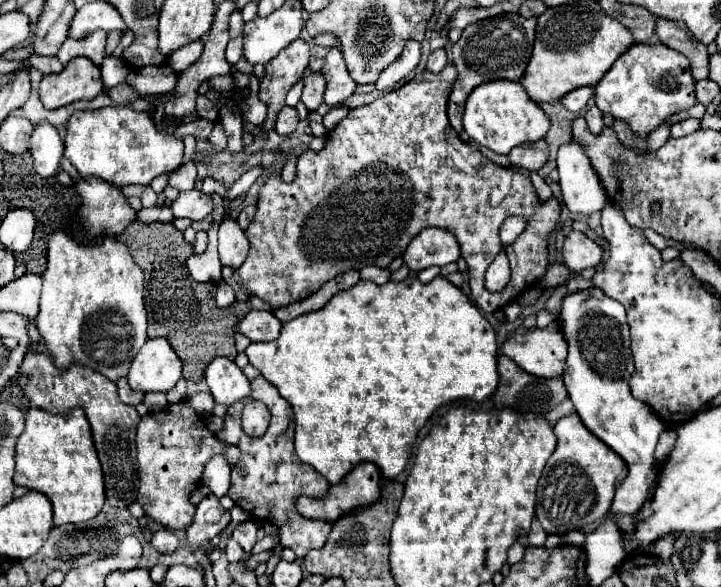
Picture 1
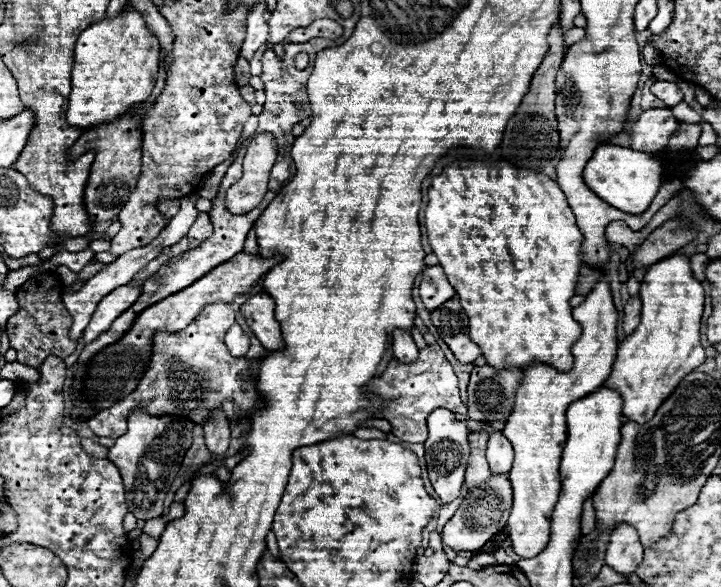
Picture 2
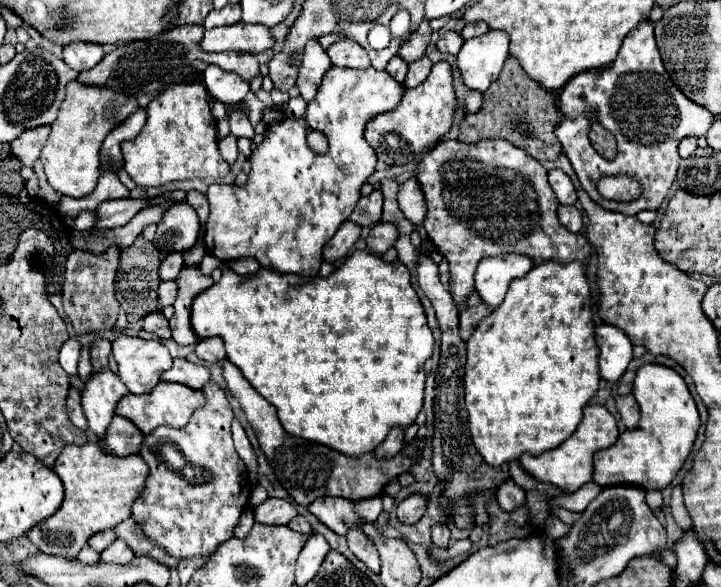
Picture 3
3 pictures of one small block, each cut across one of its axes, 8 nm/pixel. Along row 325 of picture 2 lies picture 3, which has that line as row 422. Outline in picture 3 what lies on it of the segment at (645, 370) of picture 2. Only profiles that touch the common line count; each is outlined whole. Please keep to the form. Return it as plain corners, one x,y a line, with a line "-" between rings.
644,364
634,378
632,396
640,406
640,430
630,430
619,435
614,448
594,454
594,482
600,486
632,484
646,490
662,490
682,468
688,458
700,416
696,402
678,372
660,364

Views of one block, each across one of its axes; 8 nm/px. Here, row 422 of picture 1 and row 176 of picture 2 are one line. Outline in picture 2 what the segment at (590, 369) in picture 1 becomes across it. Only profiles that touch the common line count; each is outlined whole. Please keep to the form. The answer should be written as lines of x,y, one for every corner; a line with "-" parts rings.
598,146
594,156
588,160
584,168
584,182
610,206
632,214
640,216
648,210
652,204
658,188
664,182
664,156
662,154
646,154
646,152
636,152
632,148
622,148
622,146

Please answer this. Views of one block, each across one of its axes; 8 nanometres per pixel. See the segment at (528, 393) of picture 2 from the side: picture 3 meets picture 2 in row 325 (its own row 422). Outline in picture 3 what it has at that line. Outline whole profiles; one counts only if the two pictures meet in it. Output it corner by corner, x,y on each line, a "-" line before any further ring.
588,404
584,408
584,418
582,418
580,426
574,430
574,434
564,444
560,444
556,450
546,450
540,456
524,454
520,458
520,464
538,482
554,484
562,492
572,494
578,488
582,488
586,482
592,480
592,474
594,474
594,454
598,450
610,448
616,442
616,438
618,438
618,426
616,426
614,416
602,404

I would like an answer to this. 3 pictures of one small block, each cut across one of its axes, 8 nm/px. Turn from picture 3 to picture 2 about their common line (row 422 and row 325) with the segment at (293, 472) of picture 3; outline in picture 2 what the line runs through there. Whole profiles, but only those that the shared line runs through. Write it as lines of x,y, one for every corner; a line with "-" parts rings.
266,292
252,296
246,304
242,304
242,314
250,324
256,338
268,352
278,352
284,348
284,338
280,332
280,324
274,318
274,300

